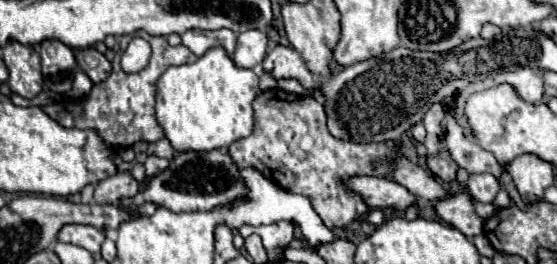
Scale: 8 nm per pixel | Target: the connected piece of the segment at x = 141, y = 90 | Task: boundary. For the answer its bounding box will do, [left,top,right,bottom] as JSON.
[42,30,196,150]

